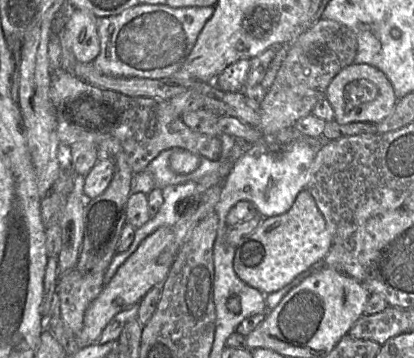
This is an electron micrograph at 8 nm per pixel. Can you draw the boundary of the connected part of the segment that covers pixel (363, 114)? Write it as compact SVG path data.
M352 64L344 68L331 81L326 98L335 112L335 121L340 125L350 123L379 124L394 110L398 99L387 76L374 66Z

